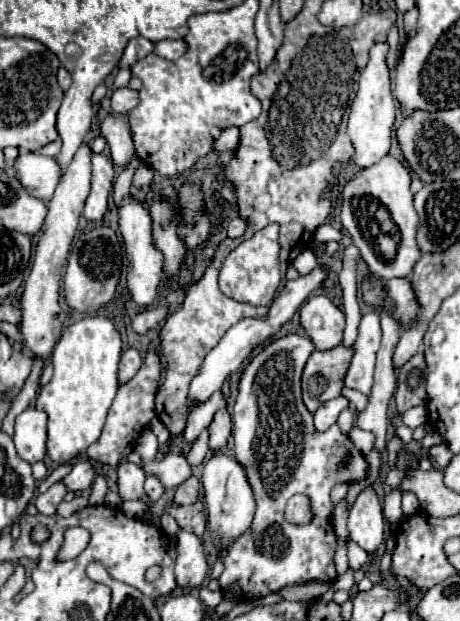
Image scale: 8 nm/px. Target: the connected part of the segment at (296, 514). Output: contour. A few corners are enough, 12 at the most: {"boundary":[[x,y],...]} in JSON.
{"boundary":[[297,496],[287,502],[287,518],[309,522],[309,500]]}

